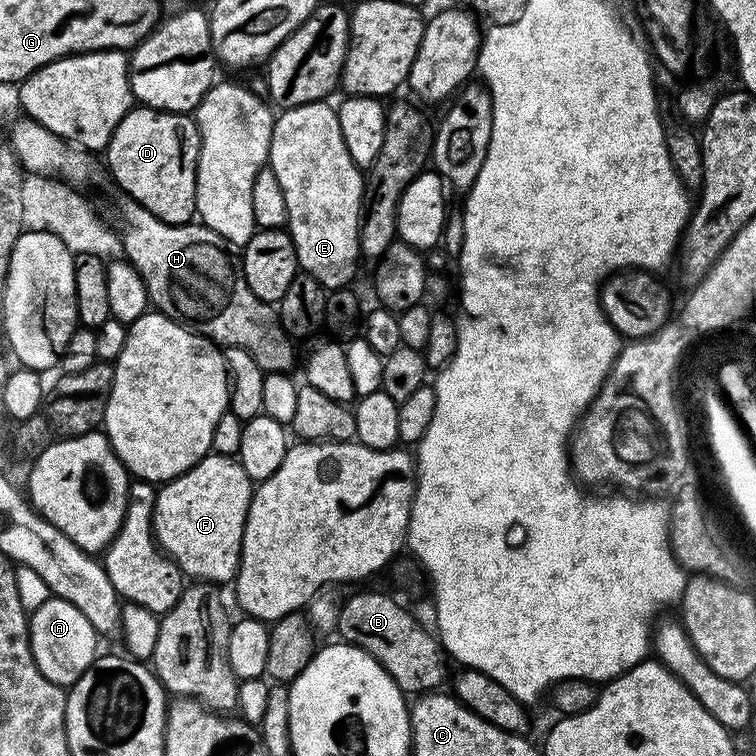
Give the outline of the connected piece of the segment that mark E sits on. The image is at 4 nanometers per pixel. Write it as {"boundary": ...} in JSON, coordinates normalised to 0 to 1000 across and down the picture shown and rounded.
{"boundary":[[[425,135],[374,144],[360,160],[353,216],[362,235],[368,235],[368,246],[373,246],[373,262],[378,262],[378,306],[389,320],[397,354],[415,366],[431,384],[464,377],[471,348],[478,348],[474,294],[484,237],[479,224],[463,209],[463,198],[458,198],[458,188],[447,167],[444,143],[437,139],[438,136]]]}

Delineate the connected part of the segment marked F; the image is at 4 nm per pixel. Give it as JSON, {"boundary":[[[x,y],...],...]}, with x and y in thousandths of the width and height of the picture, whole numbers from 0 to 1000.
{"boundary":[[[284,601],[267,604],[251,622],[213,639],[206,652],[201,692],[201,705],[206,708],[213,730],[238,750],[245,763],[255,769],[287,775],[306,774],[317,751],[320,701],[325,696],[335,649],[336,636],[328,631],[316,607]]]}

